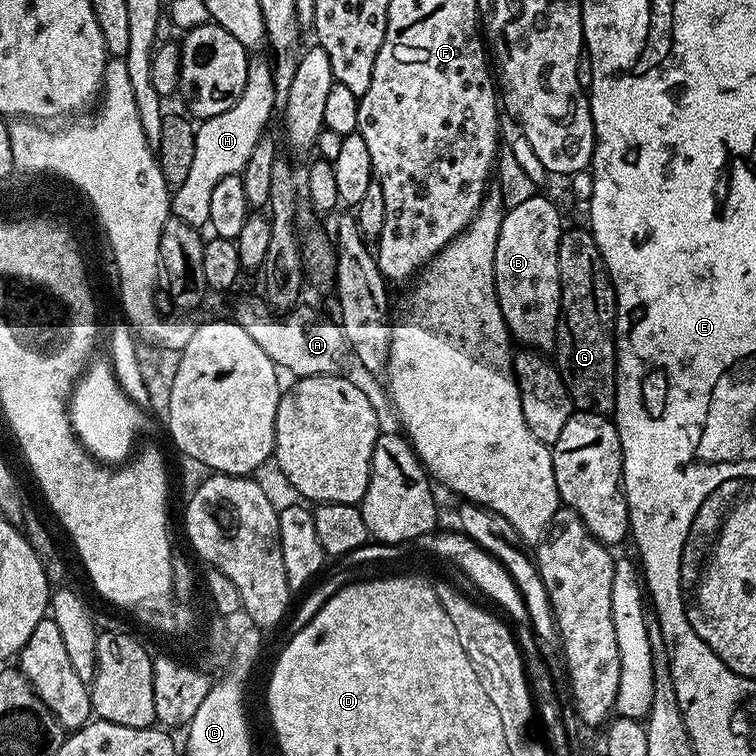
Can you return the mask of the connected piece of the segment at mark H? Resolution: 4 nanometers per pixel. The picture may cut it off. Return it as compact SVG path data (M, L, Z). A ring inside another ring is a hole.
M249 63L242 98L238 98L238 102L234 102L230 110L212 116L209 120L201 120L197 125L194 159L189 177L180 188L173 191L170 198L170 212L175 219L199 228L208 224L210 197L215 186L222 178L243 173L251 151L257 146L258 138L265 135L267 128L264 127L272 116L272 107L275 104L277 107L278 97L274 90L271 67L267 63Z

